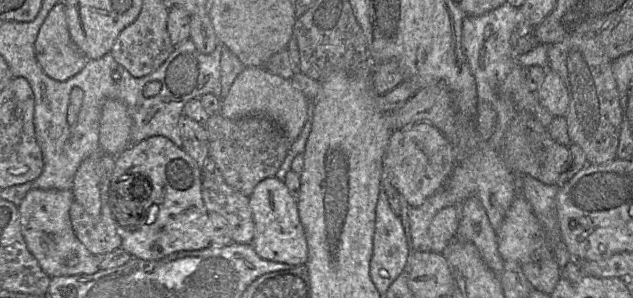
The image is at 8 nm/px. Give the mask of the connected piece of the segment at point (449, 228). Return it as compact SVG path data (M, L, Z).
M448 206L440 210L432 219L428 236L432 243L431 251L442 253L456 237L460 222L460 208Z

